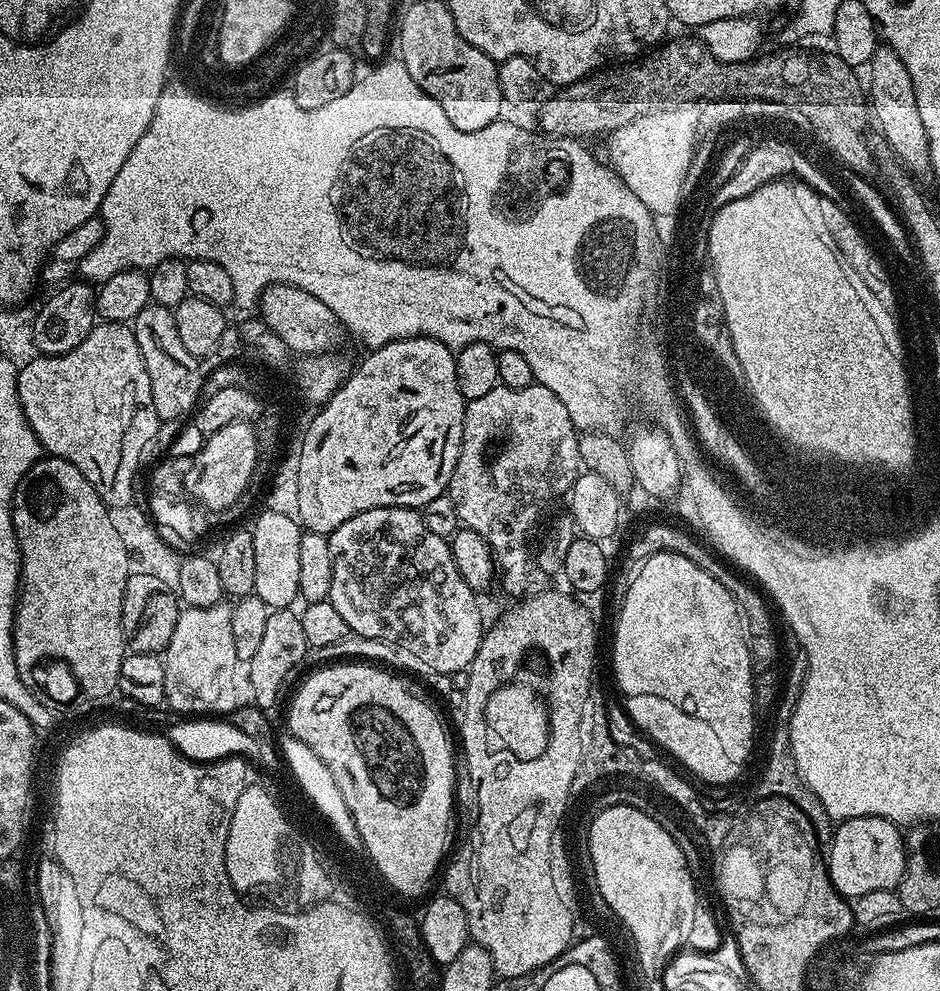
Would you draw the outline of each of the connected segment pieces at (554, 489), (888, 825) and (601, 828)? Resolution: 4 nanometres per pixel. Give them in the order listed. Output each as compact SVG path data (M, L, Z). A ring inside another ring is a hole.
M533 382L525 388L506 388L497 386L490 390L490 394L482 398L474 398L467 401L464 406L464 441L460 447L460 457L456 463L456 469L452 475L452 480L448 484L447 495L452 497L454 510L458 510L458 518L463 527L474 530L488 544L488 551L494 557L495 567L498 569L498 580L504 583L504 588L510 595L519 597L525 591L524 587L528 584L528 564L530 568L530 552L528 556L528 535L532 532L532 527L540 520L540 515L555 502L556 499L567 497L572 491L572 484L582 471L582 461L578 442L580 441L578 430L574 422L570 422L570 414L566 414L566 406L562 406L558 394L546 386Z
M877 816L850 818L835 825L826 863L832 884L841 896L855 898L883 888L895 889L899 885L908 861L906 840L900 832L891 820Z
M612 805L608 809L602 810L594 818L592 825L589 828L589 852L593 858L593 873L596 876L597 888L601 892L602 898L608 903L608 911L614 917L617 916L622 923L628 927L628 932L632 935L632 940L636 943L636 952L640 955L640 968L644 972L663 973L665 965L676 956L687 945L687 935L690 932L690 926L693 925L695 908L698 905L696 899L696 888L692 885L693 874L687 864L686 858L683 857L682 850L675 844L674 838L662 828L652 817L648 817L642 810L636 810L630 805Z

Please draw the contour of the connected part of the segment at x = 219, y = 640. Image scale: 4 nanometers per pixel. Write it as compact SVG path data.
M221 602L181 611L174 635L162 653L167 707L184 712L180 714L231 714L238 707L232 607L231 603Z

